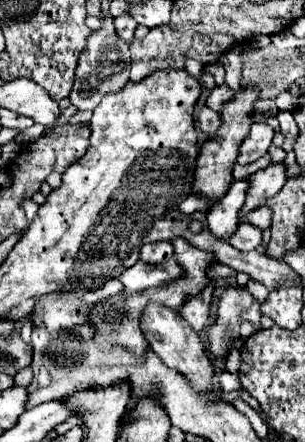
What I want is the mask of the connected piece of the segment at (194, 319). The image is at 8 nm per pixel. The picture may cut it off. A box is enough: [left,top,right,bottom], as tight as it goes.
[181,283,213,333]

